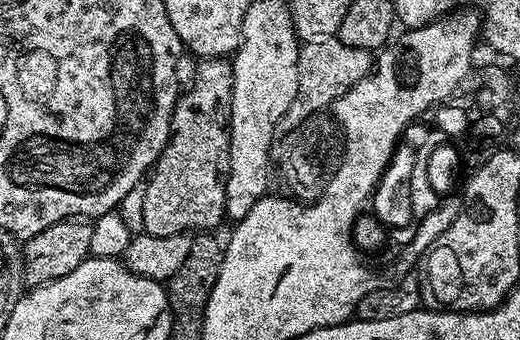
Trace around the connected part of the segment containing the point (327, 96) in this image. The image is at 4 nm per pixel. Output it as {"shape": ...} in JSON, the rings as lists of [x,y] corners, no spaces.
{"shape":[[[320,35],[317,39],[307,39],[301,43],[299,53],[299,98],[291,103],[287,109],[288,115],[293,115],[293,121],[301,121],[303,117],[309,119],[316,116],[318,107],[323,103],[329,104],[343,93],[347,93],[370,74],[375,62],[374,56],[363,49],[355,49],[351,45],[343,45],[343,41],[336,35]]]}

